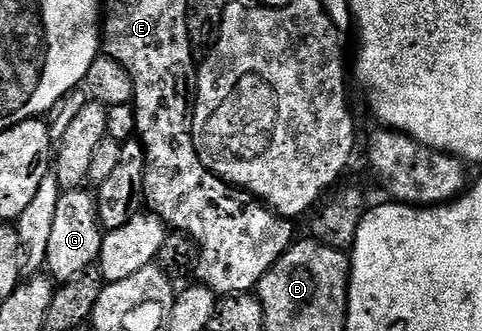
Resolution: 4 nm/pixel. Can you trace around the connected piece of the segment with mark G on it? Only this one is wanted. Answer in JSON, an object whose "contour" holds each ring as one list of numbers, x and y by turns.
{"contour":[[85,187,65,189,60,202,56,202,56,219,52,221,52,235,48,238,45,271,50,279,58,284,66,284,72,278,91,271,98,263,104,229,98,223,98,202,95,193,93,191,86,191]]}

